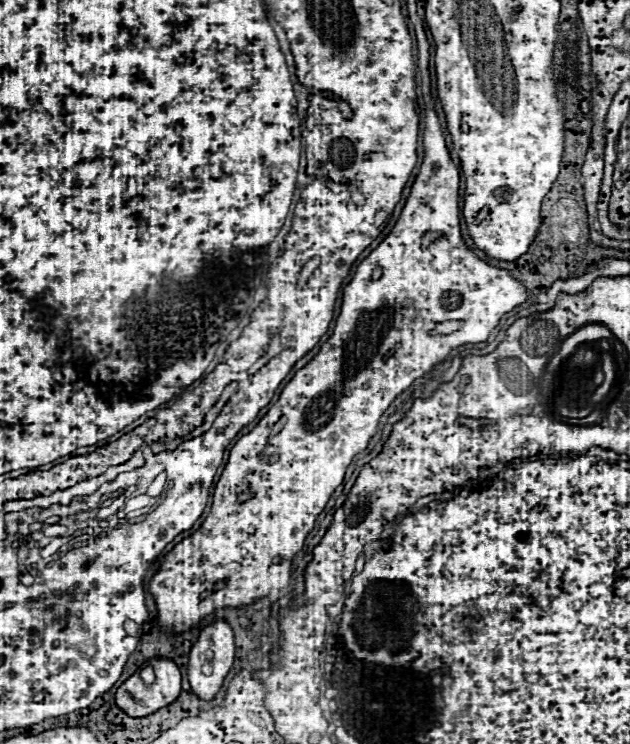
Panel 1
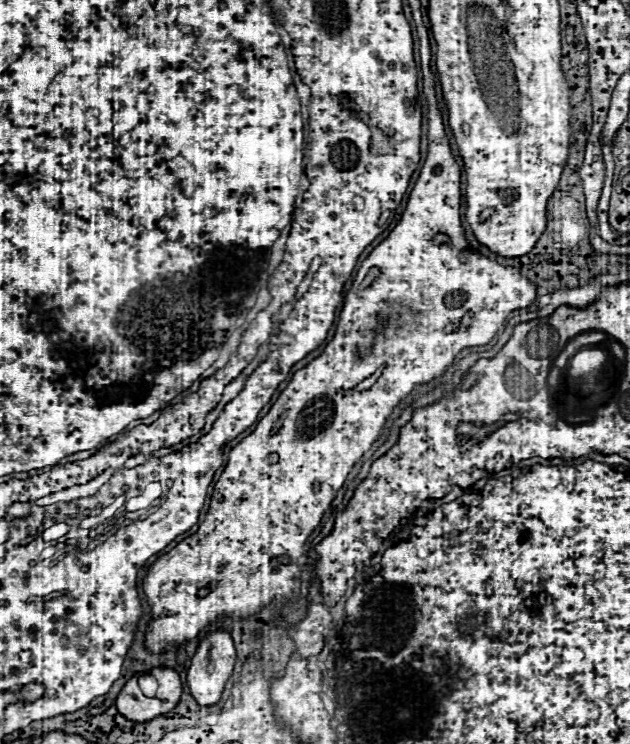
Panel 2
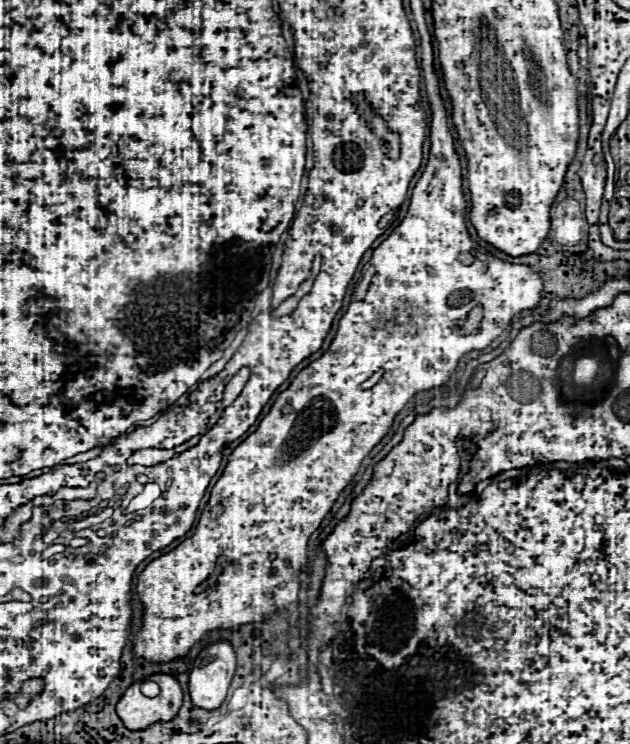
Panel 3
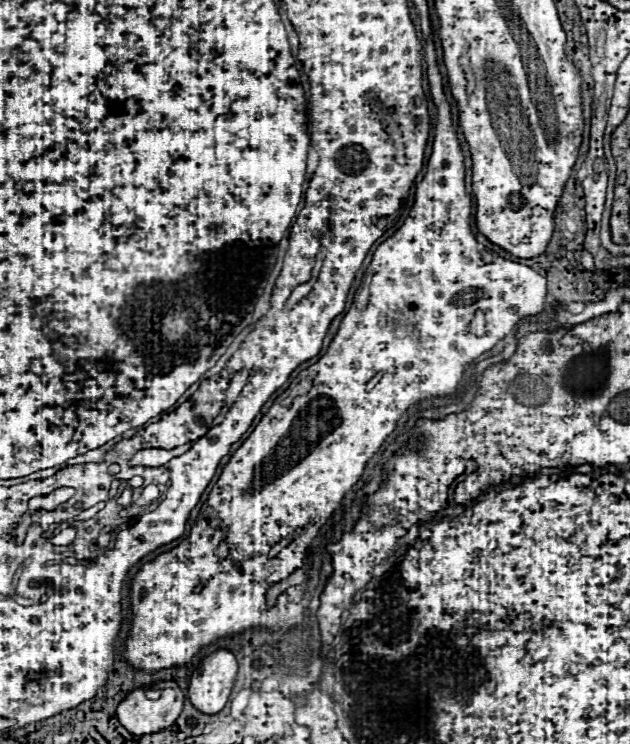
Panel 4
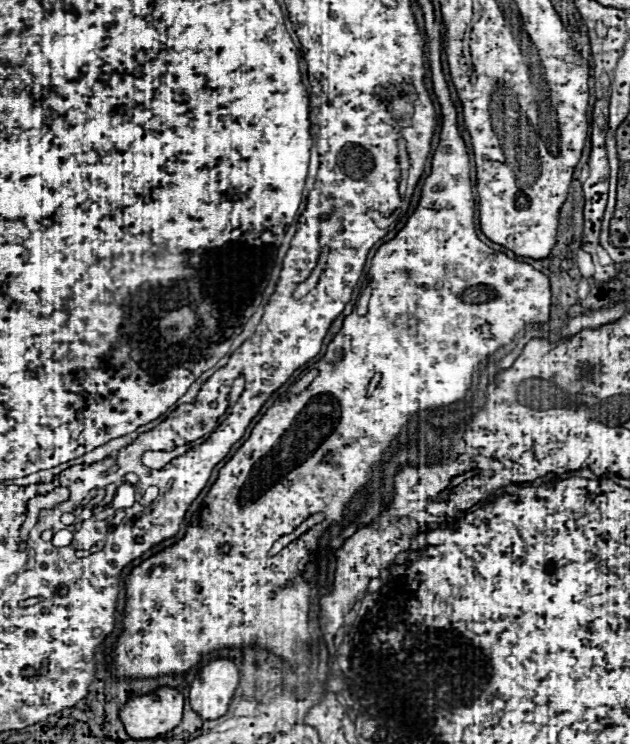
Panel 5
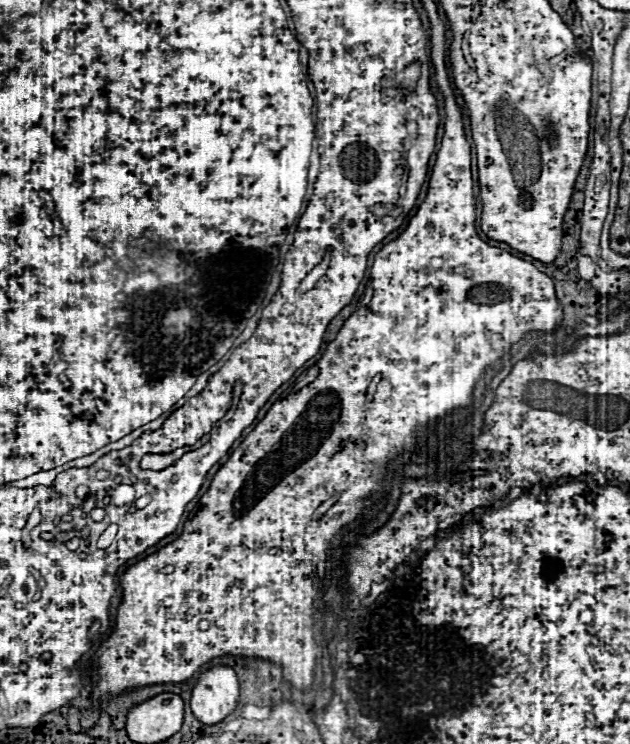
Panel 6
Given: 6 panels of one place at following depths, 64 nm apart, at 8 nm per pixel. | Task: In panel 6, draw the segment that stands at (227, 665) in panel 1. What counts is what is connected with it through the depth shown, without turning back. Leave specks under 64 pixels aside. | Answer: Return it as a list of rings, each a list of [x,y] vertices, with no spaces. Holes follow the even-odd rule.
[[[214,666],[198,676],[190,706],[202,724],[216,724],[236,708],[238,696],[240,686],[234,668]]]

